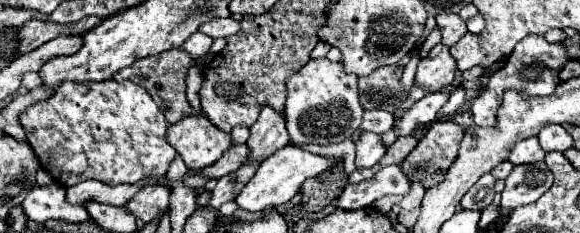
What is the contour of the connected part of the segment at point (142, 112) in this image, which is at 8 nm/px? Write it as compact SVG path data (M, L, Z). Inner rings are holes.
M106 79L100 83L72 83L64 81L50 99L38 101L20 115L20 123L26 131L26 139L34 153L38 155L42 169L46 169L52 179L64 187L78 185L80 181L96 179L106 185L120 183L156 183L158 177L166 175L170 161L176 151L166 141L168 121L158 109L154 99L132 81L114 81Z

